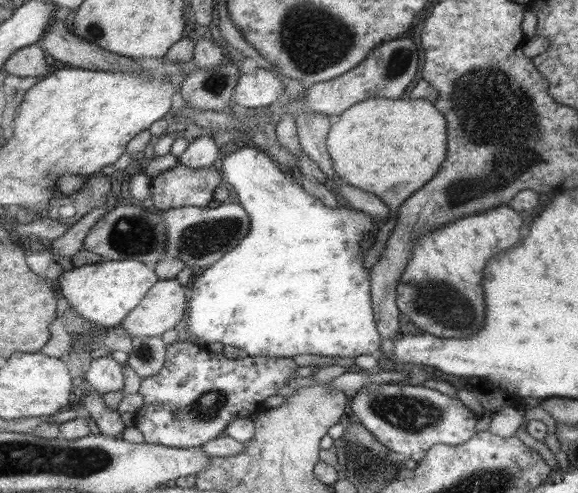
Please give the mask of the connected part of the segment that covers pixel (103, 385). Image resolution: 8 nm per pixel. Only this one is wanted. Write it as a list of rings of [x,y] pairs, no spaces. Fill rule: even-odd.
[[[109,355],[94,359],[85,373],[85,384],[100,394],[122,392],[125,384],[124,367]]]

